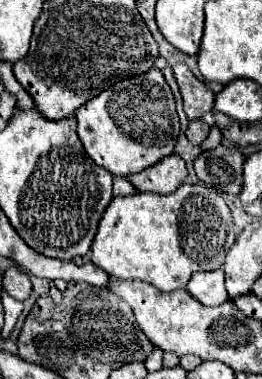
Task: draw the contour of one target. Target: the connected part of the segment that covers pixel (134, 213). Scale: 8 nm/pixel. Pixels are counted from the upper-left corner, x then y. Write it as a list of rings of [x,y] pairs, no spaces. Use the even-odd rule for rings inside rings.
[[[184,183],[170,195],[114,197],[100,219],[90,261],[114,279],[140,279],[160,291],[176,291],[188,285],[192,273],[220,269],[234,243],[232,211],[222,195],[214,187]]]

